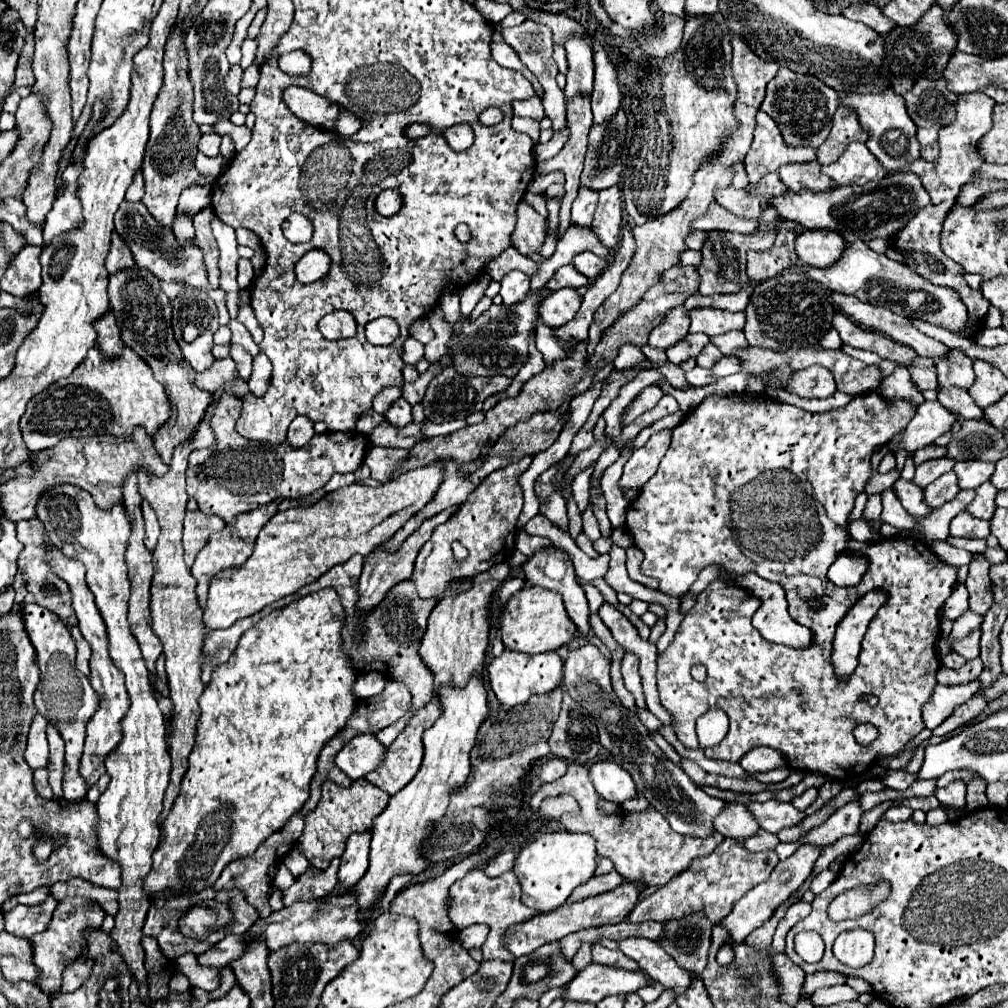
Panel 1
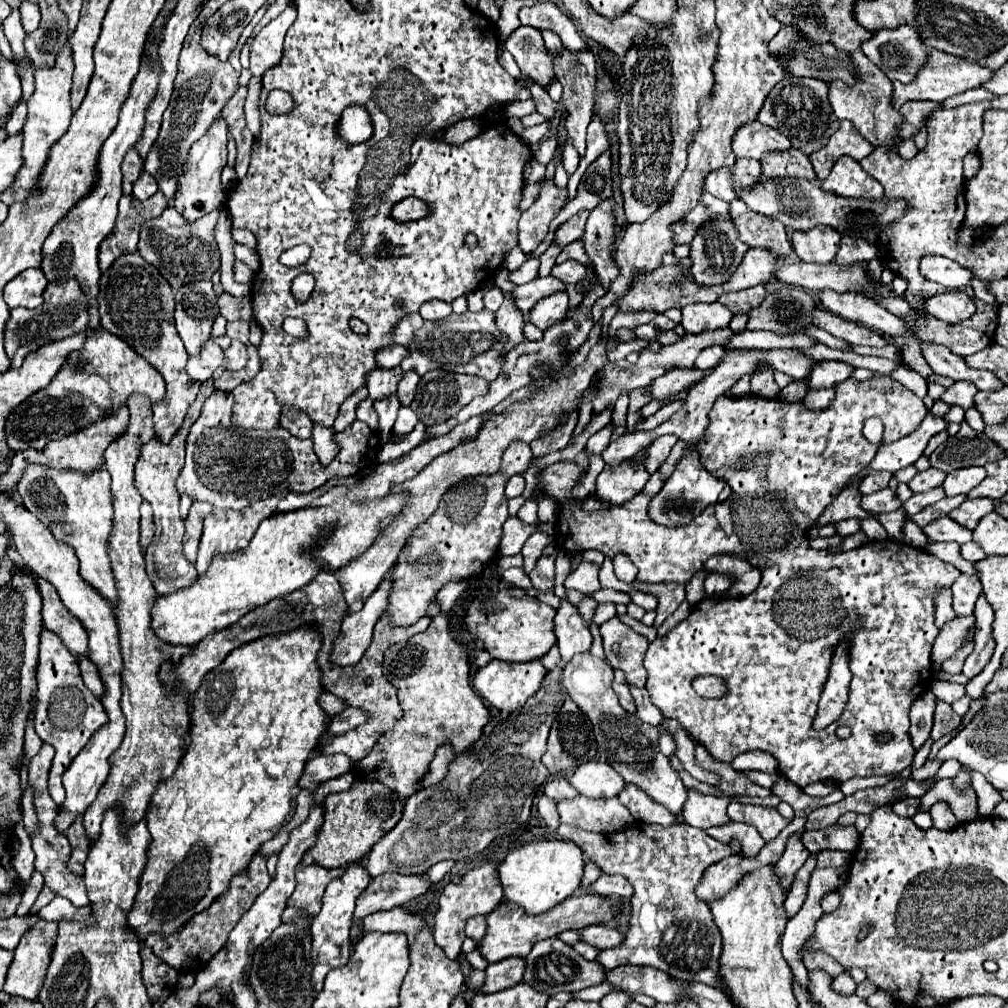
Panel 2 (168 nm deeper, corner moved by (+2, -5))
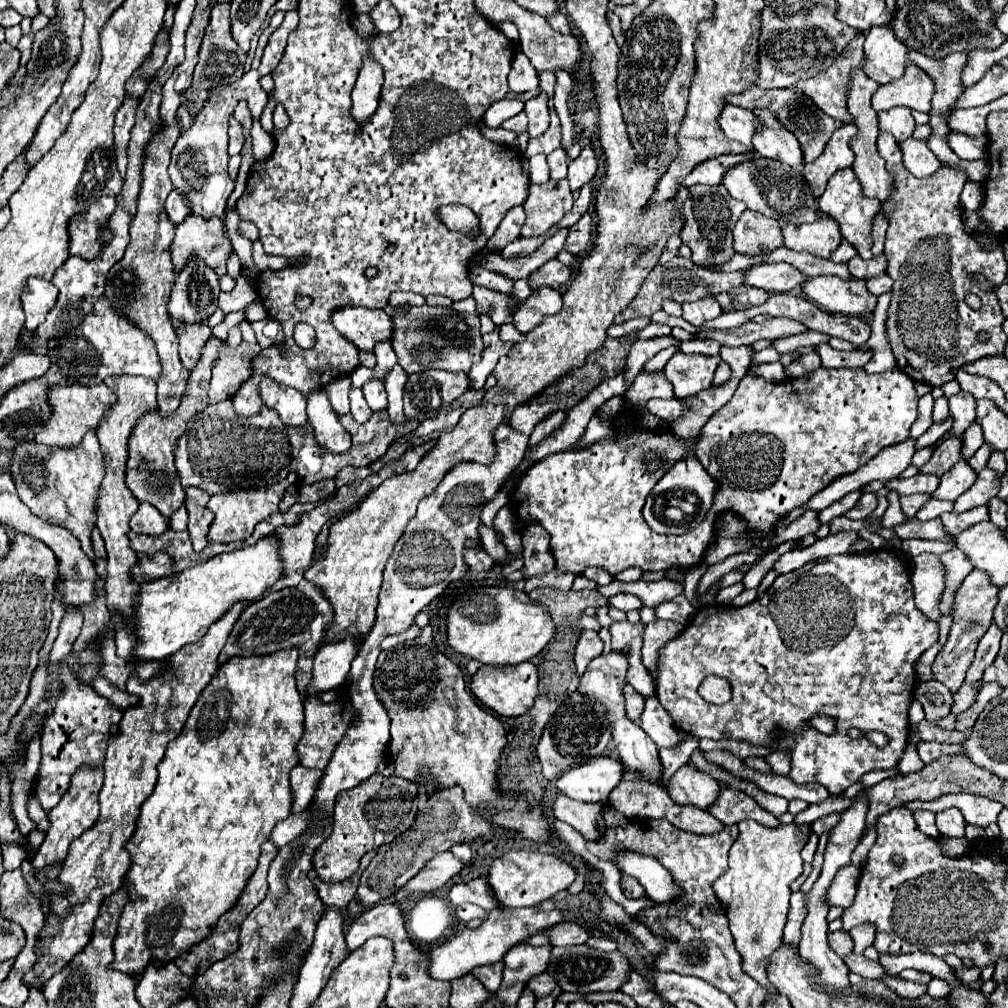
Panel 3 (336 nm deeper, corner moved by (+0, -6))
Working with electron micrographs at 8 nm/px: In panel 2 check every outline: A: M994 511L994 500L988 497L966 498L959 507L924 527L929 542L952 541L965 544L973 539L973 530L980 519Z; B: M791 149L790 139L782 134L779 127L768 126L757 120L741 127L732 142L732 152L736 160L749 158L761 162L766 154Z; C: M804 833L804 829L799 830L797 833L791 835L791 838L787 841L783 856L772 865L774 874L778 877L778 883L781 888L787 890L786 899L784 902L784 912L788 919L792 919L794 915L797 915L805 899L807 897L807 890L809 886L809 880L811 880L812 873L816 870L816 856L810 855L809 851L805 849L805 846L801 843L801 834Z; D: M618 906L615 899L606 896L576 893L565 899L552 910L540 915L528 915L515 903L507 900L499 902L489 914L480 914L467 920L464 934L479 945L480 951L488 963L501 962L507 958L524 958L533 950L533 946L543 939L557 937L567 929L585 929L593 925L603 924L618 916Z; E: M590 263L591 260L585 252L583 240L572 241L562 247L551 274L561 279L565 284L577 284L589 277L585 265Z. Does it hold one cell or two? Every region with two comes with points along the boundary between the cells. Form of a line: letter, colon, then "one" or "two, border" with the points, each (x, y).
A: two, border (947, 516), (960, 524), (972, 530)
B: one
C: two, border (809, 854), (794, 874), (788, 890)
D: two, border (486, 914), (487, 930), (480, 940), (480, 944)
E: two, border (556, 264), (573, 259), (584, 265)

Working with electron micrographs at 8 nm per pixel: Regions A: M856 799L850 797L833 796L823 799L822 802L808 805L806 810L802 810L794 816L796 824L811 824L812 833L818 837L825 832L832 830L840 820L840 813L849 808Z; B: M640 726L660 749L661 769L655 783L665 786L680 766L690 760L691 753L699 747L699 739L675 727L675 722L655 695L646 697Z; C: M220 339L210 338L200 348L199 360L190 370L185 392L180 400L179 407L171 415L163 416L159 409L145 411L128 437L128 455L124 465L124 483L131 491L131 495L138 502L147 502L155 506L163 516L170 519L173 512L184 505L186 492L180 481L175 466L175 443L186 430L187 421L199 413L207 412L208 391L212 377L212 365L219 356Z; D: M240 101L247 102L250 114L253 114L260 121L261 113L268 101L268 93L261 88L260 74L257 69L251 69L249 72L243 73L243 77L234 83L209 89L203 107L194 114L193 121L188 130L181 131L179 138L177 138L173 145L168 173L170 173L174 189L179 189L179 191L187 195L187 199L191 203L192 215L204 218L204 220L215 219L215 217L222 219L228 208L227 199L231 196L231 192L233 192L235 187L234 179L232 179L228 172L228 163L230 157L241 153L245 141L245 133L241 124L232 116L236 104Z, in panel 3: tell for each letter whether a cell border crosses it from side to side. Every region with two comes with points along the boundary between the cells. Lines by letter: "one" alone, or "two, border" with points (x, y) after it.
A: two, border (839, 813), (829, 813), (819, 817), (811, 824)
B: two, border (690, 737), (672, 749), (664, 747), (660, 749)
C: one
D: two, border (231, 114), (228, 119), (227, 128), (227, 153), (230, 156)

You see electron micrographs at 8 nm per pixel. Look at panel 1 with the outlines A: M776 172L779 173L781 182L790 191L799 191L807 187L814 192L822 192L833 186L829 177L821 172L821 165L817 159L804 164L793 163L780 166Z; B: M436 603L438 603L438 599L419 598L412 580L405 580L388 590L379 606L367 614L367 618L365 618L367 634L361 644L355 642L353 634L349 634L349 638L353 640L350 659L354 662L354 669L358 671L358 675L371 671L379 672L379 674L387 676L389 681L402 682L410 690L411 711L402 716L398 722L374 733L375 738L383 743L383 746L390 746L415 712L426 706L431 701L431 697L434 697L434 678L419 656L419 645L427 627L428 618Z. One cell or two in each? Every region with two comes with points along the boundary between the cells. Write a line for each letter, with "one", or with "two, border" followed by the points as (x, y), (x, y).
A: one
B: one

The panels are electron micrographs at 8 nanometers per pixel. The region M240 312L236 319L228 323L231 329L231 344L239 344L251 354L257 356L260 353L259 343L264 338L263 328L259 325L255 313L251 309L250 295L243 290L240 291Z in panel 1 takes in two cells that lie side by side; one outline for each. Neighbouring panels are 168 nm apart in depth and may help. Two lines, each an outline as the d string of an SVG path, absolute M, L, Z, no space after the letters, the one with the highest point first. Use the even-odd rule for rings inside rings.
M242 290L240 291L240 300L240 312L239 315L237 315L236 320L239 320L239 322L247 327L254 342L258 345L264 338L264 332L261 325L259 325L257 317L255 317L255 313L251 309L250 295Z
M231 319L228 323L229 329L231 329L232 336L231 336L231 344L239 344L251 354L251 356L257 356L260 353L259 345L254 342L249 330L247 327L239 320Z

